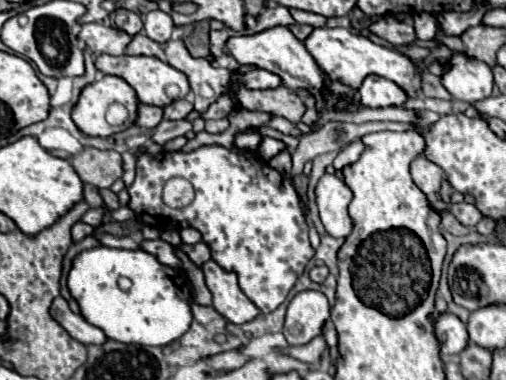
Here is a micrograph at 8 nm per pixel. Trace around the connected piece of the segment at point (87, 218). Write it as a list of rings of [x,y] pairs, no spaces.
[[[104,207],[88,209],[88,211],[84,213],[82,221],[84,221],[84,223],[88,223],[88,225],[92,225],[92,227],[98,227],[98,225],[102,223],[102,215],[104,215],[104,213],[106,213],[106,209],[104,209]]]

